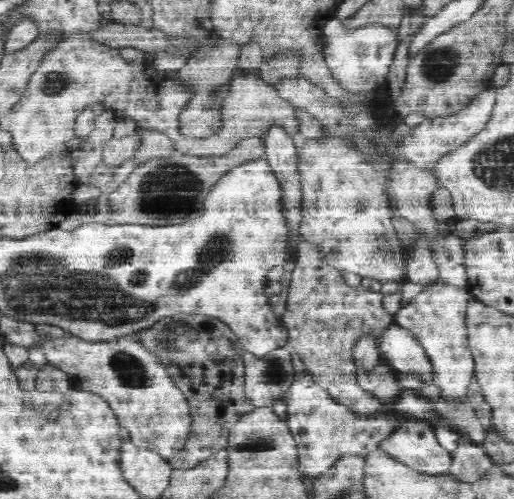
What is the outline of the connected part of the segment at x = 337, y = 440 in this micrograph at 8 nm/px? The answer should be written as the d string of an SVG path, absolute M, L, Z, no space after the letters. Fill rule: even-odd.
M296 375L292 387L284 393L284 401L288 405L288 427L297 443L300 480L307 477L313 483L318 476L326 473L336 465L338 459L348 455L365 458L368 453L378 449L378 445L388 439L388 435L398 427L400 418L394 415L378 415L372 419L356 417L346 411L342 405L332 401L328 393L312 381L310 375ZM340 423L340 425L336 425ZM350 423L350 425L348 425Z

